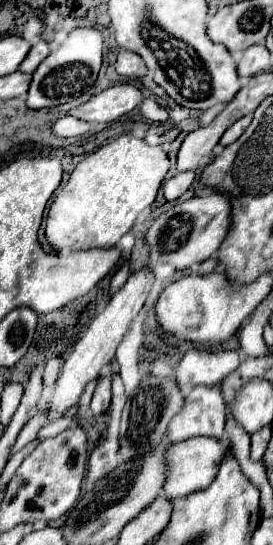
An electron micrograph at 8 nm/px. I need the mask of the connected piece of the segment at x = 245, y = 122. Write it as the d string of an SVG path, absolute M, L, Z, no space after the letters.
M245 115L245 117L241 117L237 123L233 123L225 133L223 133L223 137L221 137L221 141L219 141L219 147L223 149L223 147L227 147L229 143L233 143L233 141L237 141L239 137L241 137L241 133L249 127L249 123L251 123L251 115Z

